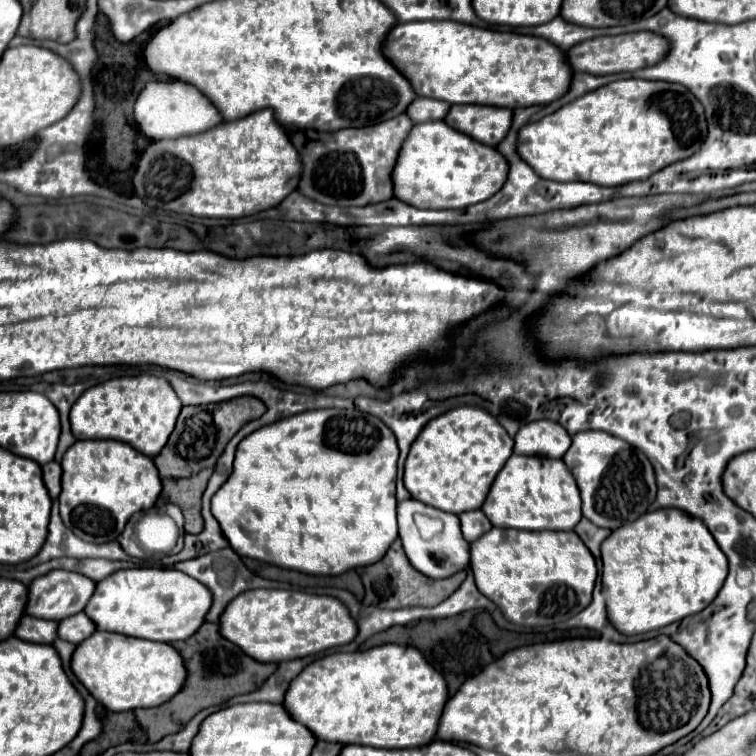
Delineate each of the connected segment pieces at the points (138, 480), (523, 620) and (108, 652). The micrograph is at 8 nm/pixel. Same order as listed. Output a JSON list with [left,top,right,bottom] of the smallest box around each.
[[61,441,161,543],[471,527,597,625],[71,631,187,711]]

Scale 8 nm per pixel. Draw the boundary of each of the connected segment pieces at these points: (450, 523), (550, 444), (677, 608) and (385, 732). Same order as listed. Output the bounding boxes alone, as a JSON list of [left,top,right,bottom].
[[397,499,469,579],[515,419,571,459],[603,509,727,635],[283,643,449,749]]

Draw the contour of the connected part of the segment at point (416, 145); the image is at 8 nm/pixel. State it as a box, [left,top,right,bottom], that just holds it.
[393,121,509,209]

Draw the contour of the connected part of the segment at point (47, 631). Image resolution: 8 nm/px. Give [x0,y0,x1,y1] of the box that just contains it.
[15,615,59,643]

